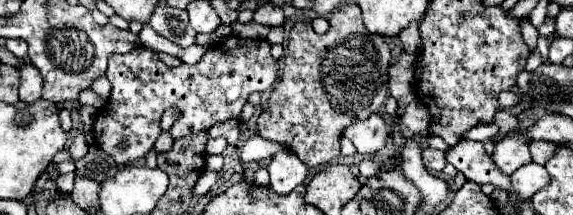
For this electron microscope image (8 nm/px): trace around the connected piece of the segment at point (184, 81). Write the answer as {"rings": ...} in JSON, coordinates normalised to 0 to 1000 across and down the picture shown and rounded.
{"rings":[[[405,167],[370,214],[339,307],[314,298],[311,316],[297,316],[272,242],[248,214],[220,251],[195,251],[188,270],[185,353],[195,391],[195,428],[164,558],[164,651],[202,763],[220,763],[251,735],[269,688],[283,614],[279,540],[290,502],[307,493],[318,512],[318,540],[300,586],[304,642],[356,614],[380,567],[419,540],[440,428],[475,409],[485,353],[485,288],[475,279],[464,186]]]}

